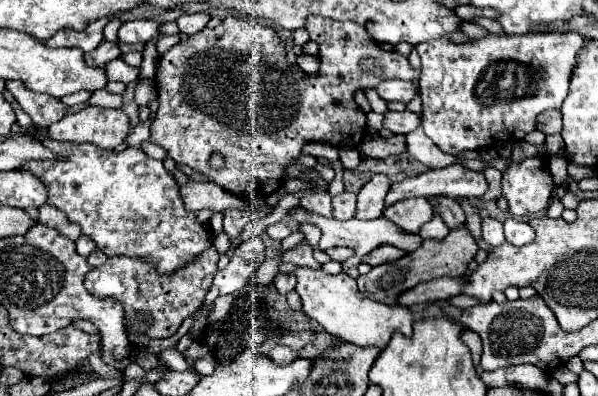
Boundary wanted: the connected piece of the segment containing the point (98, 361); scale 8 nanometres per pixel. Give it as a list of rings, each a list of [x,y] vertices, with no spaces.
[[[94,352],[88,357],[88,361],[98,378],[112,379],[123,375],[122,371],[108,366],[102,359],[100,352]]]

